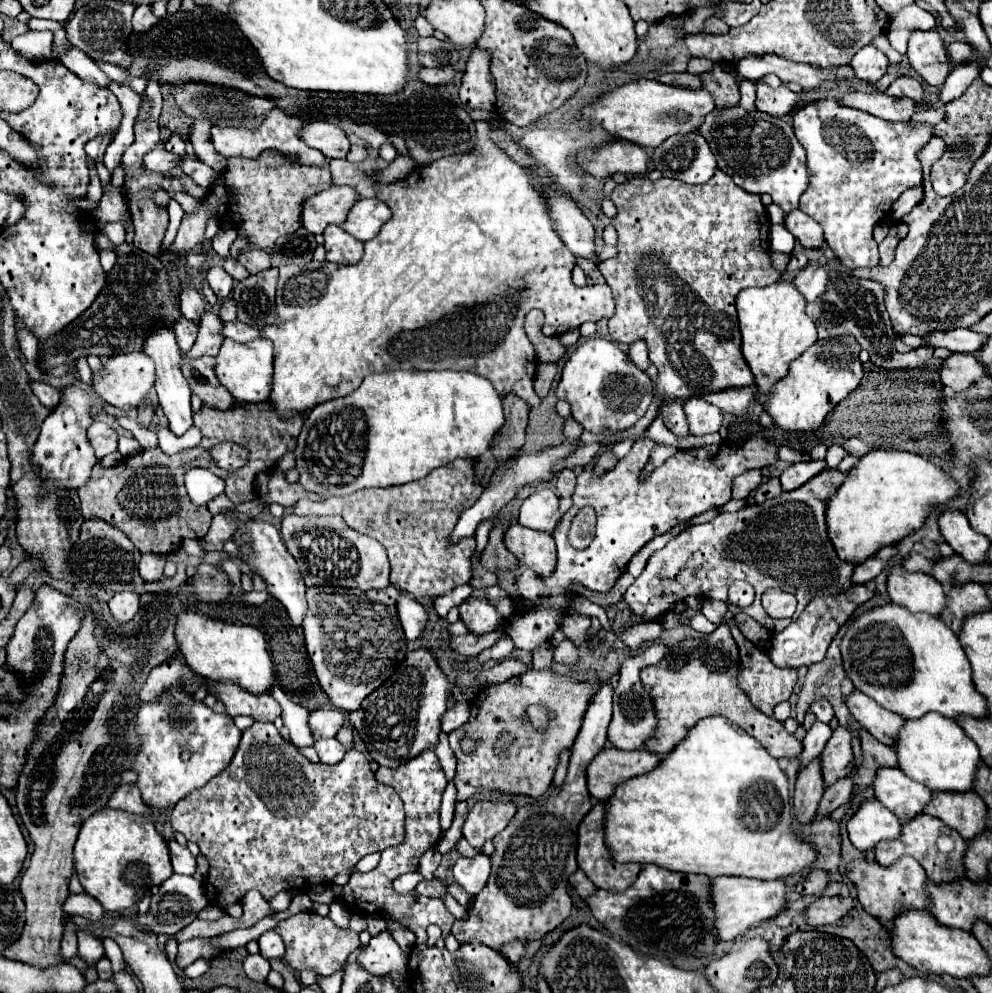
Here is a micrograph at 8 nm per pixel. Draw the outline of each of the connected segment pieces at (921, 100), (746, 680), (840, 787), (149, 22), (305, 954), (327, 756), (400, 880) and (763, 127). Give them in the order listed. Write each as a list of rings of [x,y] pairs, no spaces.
[[[900,76],[896,78],[890,88],[886,90],[888,96],[894,96],[894,98],[910,98],[916,102],[916,112],[924,112],[928,108],[928,102],[926,102],[926,96],[924,96],[924,88],[922,84],[912,78],[912,76]]]
[[[730,620],[730,628],[732,628],[732,636],[734,636],[734,640],[738,642],[738,648],[740,648],[740,662],[742,662],[740,688],[742,688],[744,692],[748,692],[752,704],[754,704],[760,712],[772,716],[774,706],[790,698],[792,688],[794,688],[794,684],[796,684],[796,670],[794,670],[794,668],[778,668],[778,666],[774,666],[774,664],[768,660],[766,652],[760,650],[760,648],[756,648],[750,640],[746,640],[746,638],[740,634],[740,630],[734,626],[732,620]]]
[[[844,776],[838,782],[834,782],[832,786],[828,786],[824,796],[822,796],[822,800],[820,800],[818,814],[826,816],[826,814],[834,812],[838,806],[846,804],[850,800],[850,796],[852,796],[852,788],[854,788],[852,776]]]
[[[140,4],[132,17],[133,30],[138,34],[142,34],[144,30],[148,30],[148,26],[154,26],[157,22],[158,19],[153,15],[150,4]]]
[[[298,912],[294,916],[288,916],[280,920],[274,926],[274,932],[282,936],[286,944],[284,960],[294,970],[314,970],[320,976],[332,976],[342,968],[346,958],[354,948],[360,946],[358,932],[350,928],[336,926],[328,916],[318,916],[316,912]]]
[[[326,738],[326,740],[316,740],[314,744],[318,756],[320,756],[320,762],[326,762],[326,764],[336,764],[344,758],[344,752],[346,748],[336,740],[336,738]]]
[[[410,872],[410,874],[404,874],[404,876],[398,876],[394,880],[394,890],[398,894],[410,894],[412,888],[416,888],[416,884],[422,880],[422,876],[418,872]]]
[[[736,106],[712,110],[704,118],[700,134],[706,136],[710,148],[716,152],[718,168],[726,172],[740,188],[752,194],[768,192],[784,214],[798,208],[800,196],[808,188],[808,166],[806,150],[800,146],[790,124],[760,110],[744,112],[740,106]]]

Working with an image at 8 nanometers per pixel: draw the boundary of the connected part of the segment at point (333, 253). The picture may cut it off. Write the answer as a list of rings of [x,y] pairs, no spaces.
[[[330,224],[324,230],[324,248],[326,248],[326,260],[340,262],[340,264],[356,264],[362,258],[364,244],[344,232],[340,226]]]

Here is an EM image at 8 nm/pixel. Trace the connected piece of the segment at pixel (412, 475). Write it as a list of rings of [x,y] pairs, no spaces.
[[[394,370],[394,372],[384,372],[384,374],[372,374],[366,376],[364,382],[348,396],[342,398],[334,398],[334,400],[326,400],[318,406],[314,406],[314,410],[308,412],[302,432],[298,436],[298,446],[294,450],[296,456],[296,470],[300,472],[300,484],[312,492],[320,492],[326,498],[336,494],[336,496],[344,496],[344,494],[352,494],[356,490],[362,488],[384,488],[384,486],[400,486],[400,484],[408,484],[412,480],[420,480],[422,476],[430,474],[434,468],[438,466],[446,466],[450,462],[454,462],[456,458],[478,458],[486,452],[486,448],[490,446],[490,442],[494,440],[494,436],[498,434],[498,430],[504,426],[506,416],[504,416],[504,408],[502,408],[502,396],[494,390],[492,382],[472,374],[472,372],[456,372],[456,370],[442,370],[442,372],[404,372],[404,370]]]

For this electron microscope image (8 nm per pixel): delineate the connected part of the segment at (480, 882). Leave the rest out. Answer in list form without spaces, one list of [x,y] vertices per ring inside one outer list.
[[[478,854],[472,858],[460,856],[452,868],[452,876],[454,876],[454,882],[462,886],[464,892],[468,892],[470,896],[476,896],[476,892],[484,888],[490,876],[490,858],[484,854]]]

